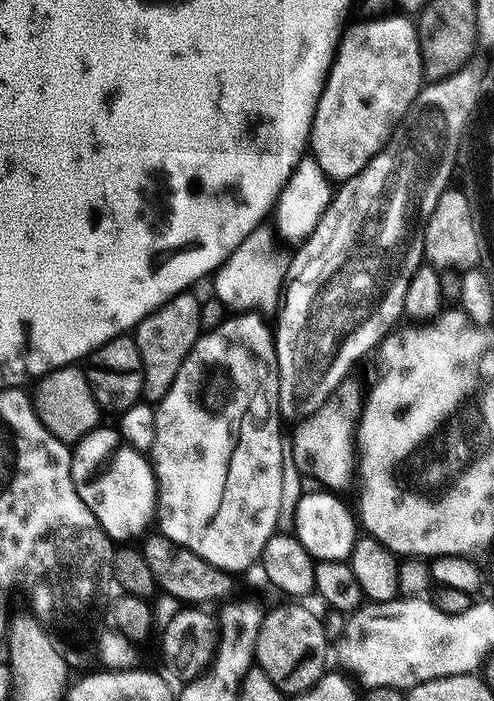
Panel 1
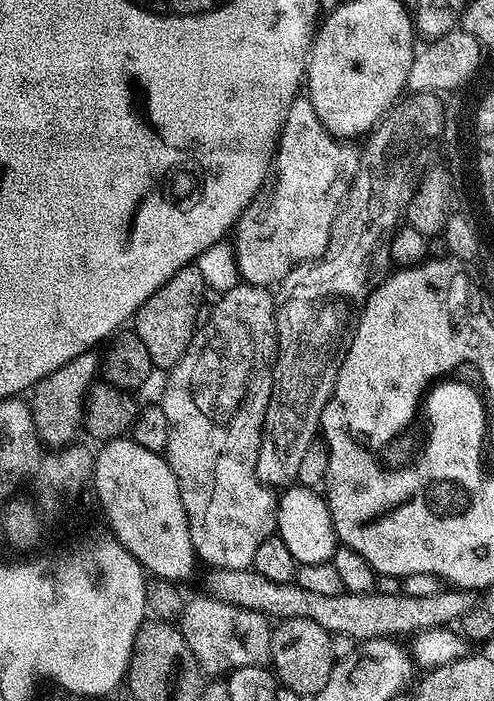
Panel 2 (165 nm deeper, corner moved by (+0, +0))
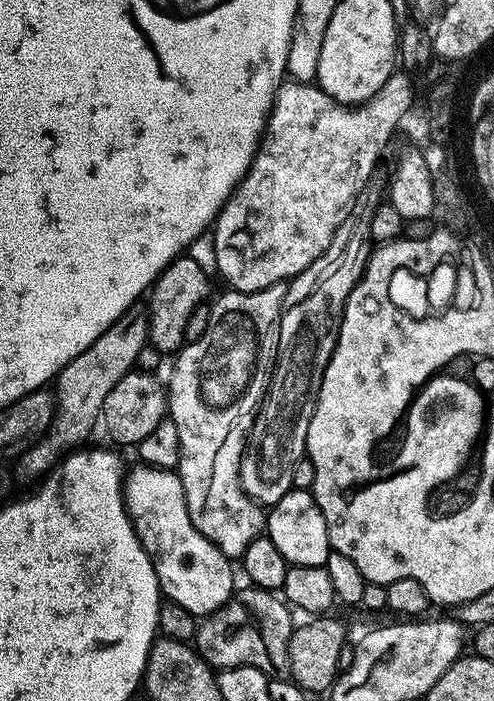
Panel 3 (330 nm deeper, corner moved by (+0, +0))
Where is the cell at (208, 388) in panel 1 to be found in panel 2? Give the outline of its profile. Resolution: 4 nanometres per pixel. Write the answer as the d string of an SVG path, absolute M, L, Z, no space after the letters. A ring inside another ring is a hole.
M243 282L231 288L229 292L223 293L215 301L210 322L199 325L196 336L190 342L186 354L176 367L167 373L168 385L164 388L164 400L162 407L166 414L166 422L170 422L170 438L166 449L166 459L170 470L174 470L174 478L178 478L178 490L182 494L182 506L186 506L186 518L190 526L190 542L194 546L197 557L204 560L212 568L225 568L226 570L242 570L252 568L254 554L258 546L266 542L276 532L276 501L277 493L263 484L256 476L258 466L258 454L260 453L260 439L264 433L264 415L266 406L272 400L272 389L274 387L274 365L276 363L276 301L273 293L268 288L259 288L257 284L245 284Z

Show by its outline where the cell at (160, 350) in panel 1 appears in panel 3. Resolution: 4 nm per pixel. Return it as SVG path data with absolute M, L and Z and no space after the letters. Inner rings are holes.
M186 254L180 256L170 266L166 266L164 273L156 279L150 289L152 300L150 299L148 338L151 347L156 348L162 354L179 353L186 343L184 339L186 321L190 319L190 314L194 314L199 304L209 299L208 291L211 290L212 284L208 280L211 280L209 273L203 272L198 262L194 262L194 258Z

